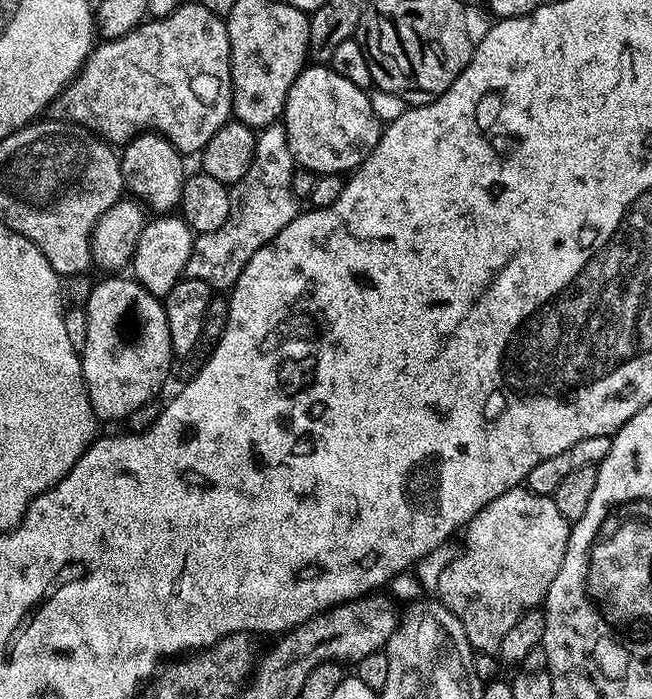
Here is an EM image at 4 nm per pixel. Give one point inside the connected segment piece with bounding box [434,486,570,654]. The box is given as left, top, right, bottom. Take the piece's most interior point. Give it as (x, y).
(514, 547)

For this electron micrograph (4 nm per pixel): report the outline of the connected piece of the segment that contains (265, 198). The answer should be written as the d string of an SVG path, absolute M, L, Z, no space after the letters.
M277 122L256 132L254 162L239 182L230 188L230 218L213 232L199 233L192 241L192 253L184 276L206 282L213 290L228 290L246 270L246 262L262 250L298 215L298 198L292 193L294 161L283 123Z

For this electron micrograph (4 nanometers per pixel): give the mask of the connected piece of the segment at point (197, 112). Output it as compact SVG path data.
M186 2L182 6L178 6L178 10L174 10L169 16L145 19L144 23L137 26L130 34L119 36L116 40L104 40L97 43L93 47L91 55L88 56L87 63L81 69L80 75L61 93L58 108L64 111L61 112L63 119L90 129L113 146L123 146L133 136L151 129L167 138L182 154L203 152L206 142L210 142L210 138L214 138L216 131L228 123L232 116L232 63L230 62L230 38L227 23L216 13L206 10L206 6L202 6L198 2Z

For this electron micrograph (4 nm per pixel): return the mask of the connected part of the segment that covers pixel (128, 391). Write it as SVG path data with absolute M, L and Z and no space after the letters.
M112 274L108 280L100 280L88 296L86 311L86 346L82 350L84 366L84 385L88 387L88 401L94 410L97 421L127 421L138 406L157 399L160 387L168 380L168 371L172 368L174 357L170 346L170 326L166 326L164 305L157 297L148 293L135 279L123 280L123 275Z

